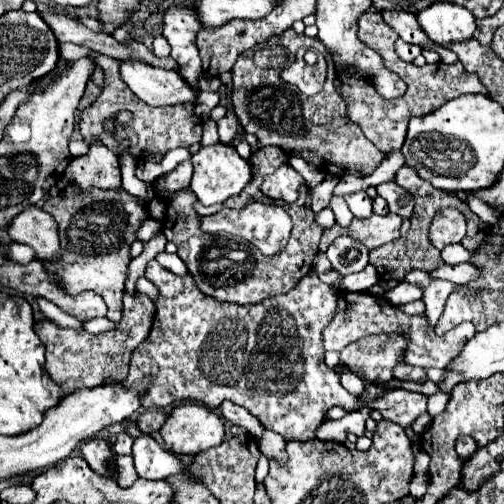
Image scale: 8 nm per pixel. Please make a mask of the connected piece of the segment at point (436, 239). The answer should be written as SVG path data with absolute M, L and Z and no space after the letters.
M443 208L435 214L431 228L429 228L429 240L435 246L445 244L457 244L465 236L465 218L455 208Z

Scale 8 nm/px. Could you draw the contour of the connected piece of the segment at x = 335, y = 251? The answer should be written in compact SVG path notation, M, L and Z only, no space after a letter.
M339 236L327 250L327 258L331 260L333 268L345 276L359 272L369 262L369 250L367 246L355 242L351 236Z

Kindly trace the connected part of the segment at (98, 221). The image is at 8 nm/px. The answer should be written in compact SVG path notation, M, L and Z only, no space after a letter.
M75 186L65 188L59 196L47 198L43 210L49 212L59 226L61 252L55 264L43 264L49 274L57 276L57 284L67 294L91 290L107 304L107 320L119 322L123 310L123 284L127 280L129 246L135 242L135 230L149 214L135 196L121 190L89 190L79 192Z

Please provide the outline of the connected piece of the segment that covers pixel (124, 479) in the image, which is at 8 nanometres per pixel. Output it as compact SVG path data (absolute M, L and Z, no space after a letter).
M117 455L117 483L121 488L129 488L138 479L132 455Z

